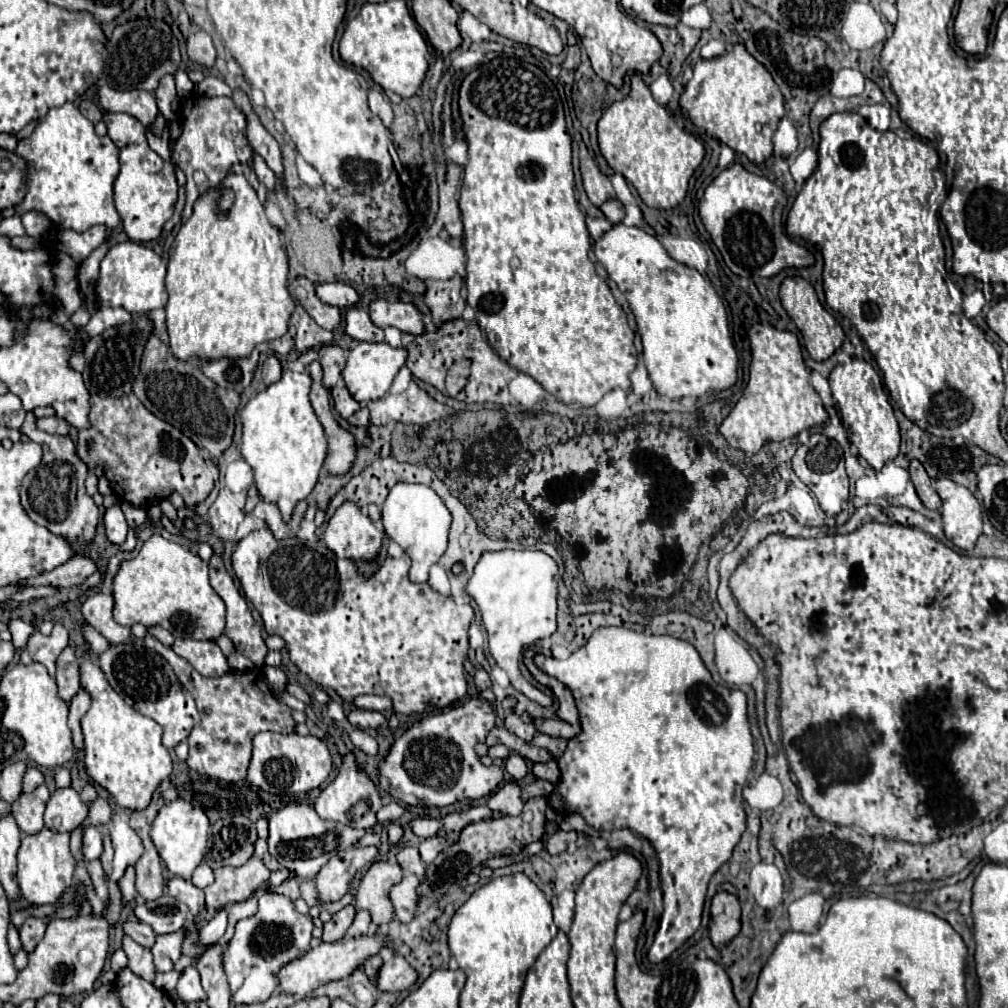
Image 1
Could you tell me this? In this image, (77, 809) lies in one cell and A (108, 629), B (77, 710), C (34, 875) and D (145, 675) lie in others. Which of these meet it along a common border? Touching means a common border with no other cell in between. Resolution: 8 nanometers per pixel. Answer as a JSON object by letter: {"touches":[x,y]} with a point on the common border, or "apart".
{"A":"apart","B":"apart","C":{"touches":[55,831]},"D":"apart"}

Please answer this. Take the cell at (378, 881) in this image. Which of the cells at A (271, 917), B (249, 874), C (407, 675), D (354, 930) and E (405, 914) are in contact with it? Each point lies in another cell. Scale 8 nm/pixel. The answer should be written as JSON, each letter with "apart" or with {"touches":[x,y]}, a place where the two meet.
{"A":"apart","B":"apart","C":"apart","D":{"touches":[369,914]},"E":{"touches":[390,896]}}

